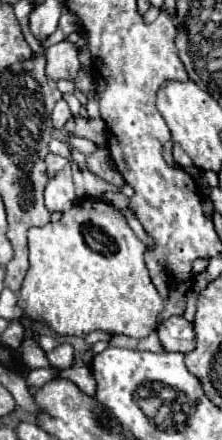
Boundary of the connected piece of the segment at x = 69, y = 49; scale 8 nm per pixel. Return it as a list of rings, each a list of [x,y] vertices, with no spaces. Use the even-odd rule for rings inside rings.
[[[68,39],[66,41],[60,41],[56,45],[52,45],[48,51],[46,51],[46,59],[48,59],[48,65],[46,65],[46,75],[54,81],[60,81],[60,79],[70,79],[76,83],[76,87],[82,91],[82,93],[88,93],[90,89],[90,81],[88,77],[84,75],[84,71],[80,71],[80,61],[78,61],[78,49],[74,43],[70,43]]]

